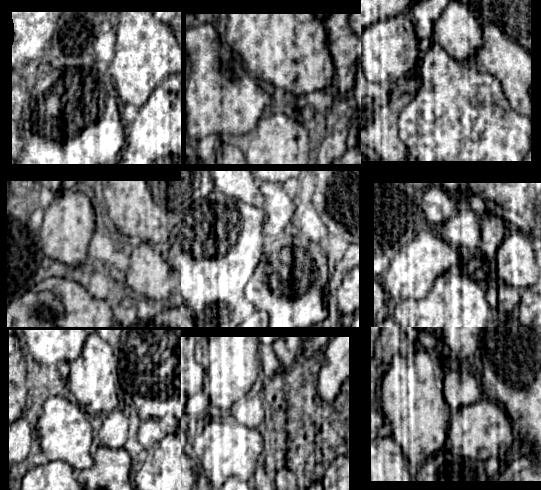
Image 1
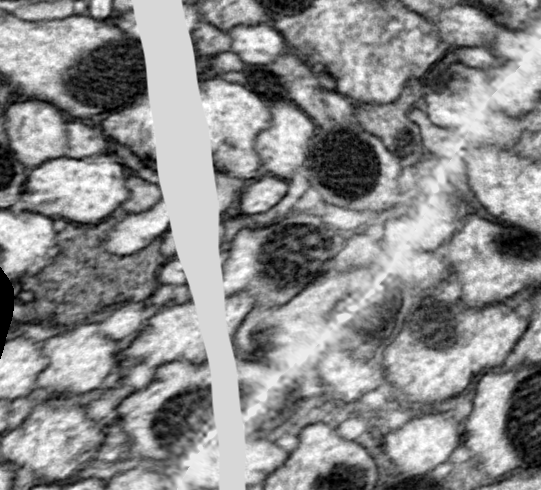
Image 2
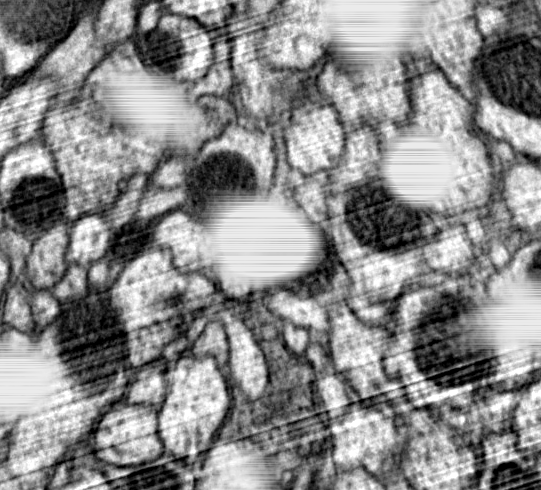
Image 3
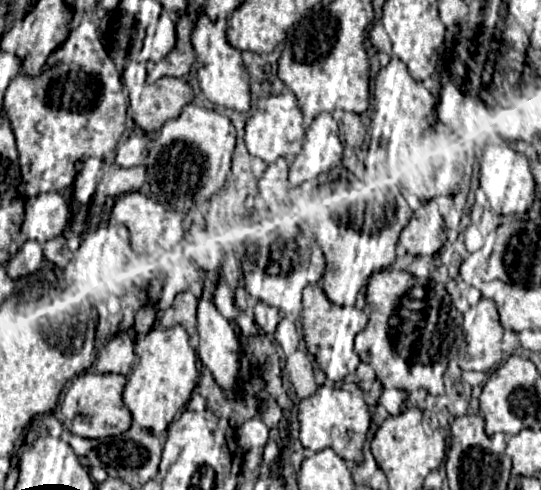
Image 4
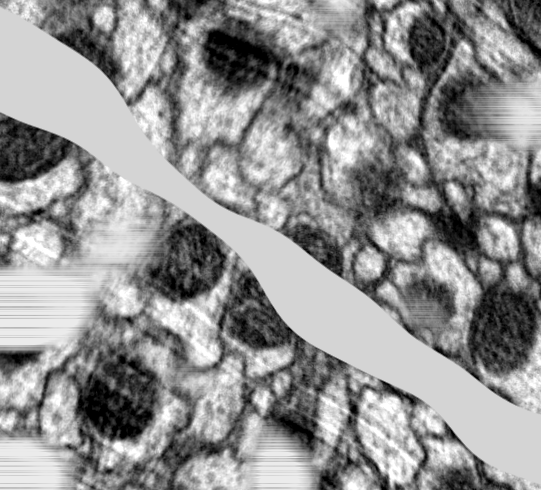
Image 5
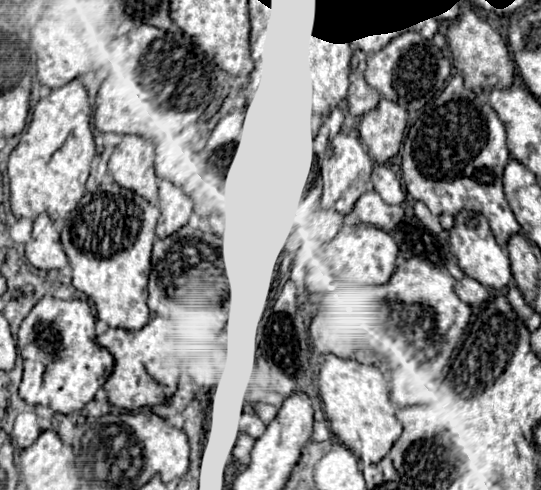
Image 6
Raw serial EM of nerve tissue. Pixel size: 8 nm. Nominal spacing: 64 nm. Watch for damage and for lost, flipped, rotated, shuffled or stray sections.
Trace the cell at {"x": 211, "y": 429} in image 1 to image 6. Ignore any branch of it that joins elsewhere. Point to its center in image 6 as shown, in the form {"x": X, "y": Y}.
{"x": 122, "y": 451}

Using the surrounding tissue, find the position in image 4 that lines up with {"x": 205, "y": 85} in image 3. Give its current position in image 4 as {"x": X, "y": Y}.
{"x": 164, "y": 67}

